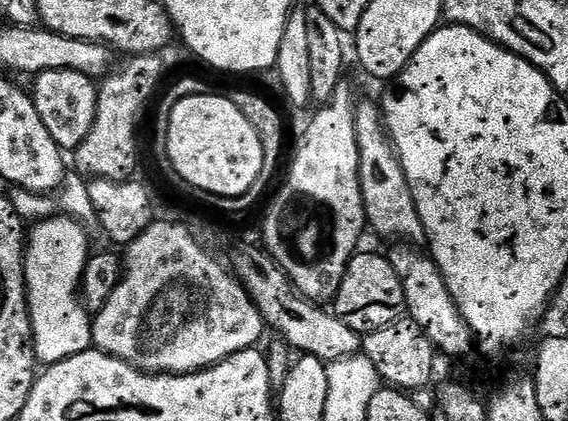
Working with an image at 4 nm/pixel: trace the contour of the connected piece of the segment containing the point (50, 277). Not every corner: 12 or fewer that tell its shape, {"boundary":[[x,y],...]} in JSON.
{"boundary":[[76,218],[28,231],[25,288],[45,366],[93,346]]}

